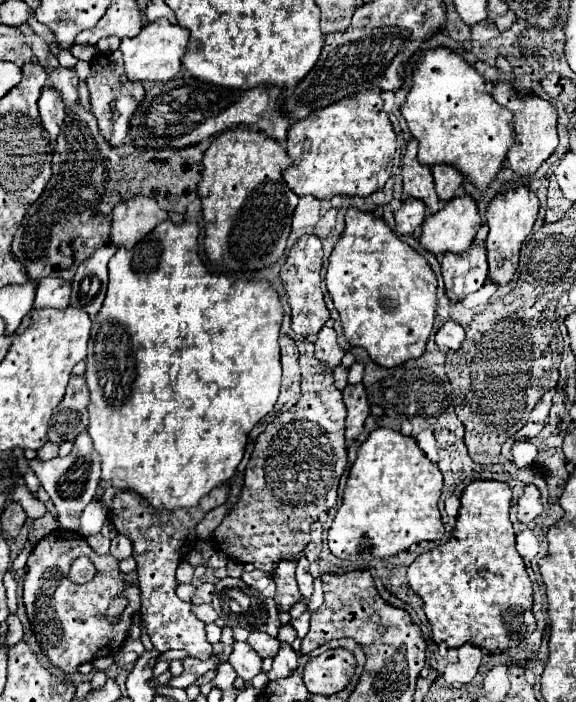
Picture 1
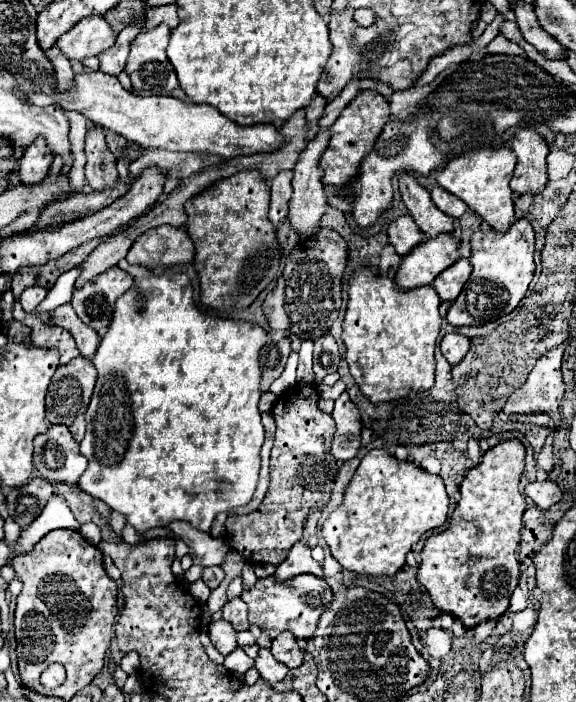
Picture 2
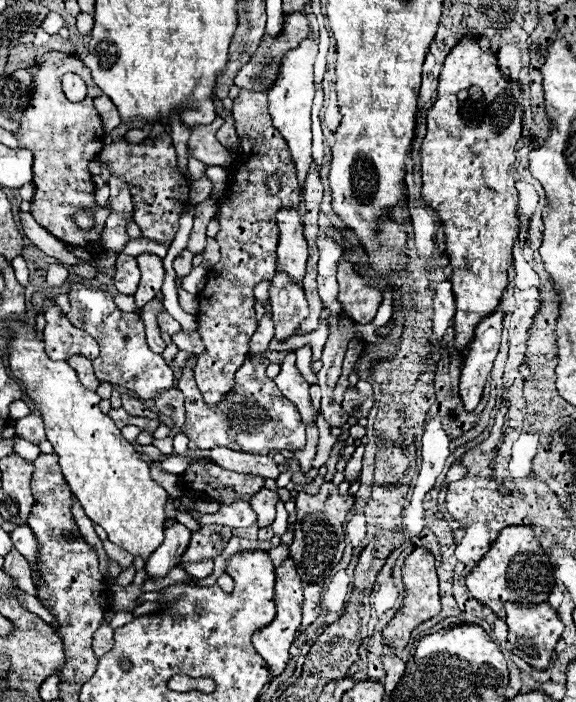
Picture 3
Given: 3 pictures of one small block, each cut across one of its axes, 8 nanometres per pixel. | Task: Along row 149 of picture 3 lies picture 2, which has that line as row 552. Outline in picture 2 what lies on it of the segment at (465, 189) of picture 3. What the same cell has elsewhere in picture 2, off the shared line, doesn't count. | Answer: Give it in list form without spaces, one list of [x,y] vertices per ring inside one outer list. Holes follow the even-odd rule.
[[[518,438],[504,440],[490,448],[478,466],[468,470],[462,486],[460,486],[460,502],[450,518],[446,530],[432,534],[420,556],[420,570],[418,582],[428,590],[432,602],[442,612],[450,612],[462,620],[466,628],[474,628],[476,624],[502,616],[508,608],[510,594],[514,592],[520,576],[520,562],[516,558],[516,548],[520,544],[520,530],[522,530],[522,514],[526,510],[526,500],[520,494],[520,476],[524,472],[524,446]]]

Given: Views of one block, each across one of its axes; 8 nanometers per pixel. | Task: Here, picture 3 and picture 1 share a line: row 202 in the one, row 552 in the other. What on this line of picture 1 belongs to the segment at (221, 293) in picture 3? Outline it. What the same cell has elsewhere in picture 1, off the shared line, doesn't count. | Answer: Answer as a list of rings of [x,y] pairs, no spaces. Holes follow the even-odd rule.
[[[304,340],[298,348],[302,396],[292,410],[276,416],[258,436],[246,466],[242,496],[214,530],[220,552],[264,572],[272,572],[282,558],[296,558],[308,546],[312,522],[338,502],[338,482],[348,464],[342,392],[334,386],[330,368],[314,356],[314,344]]]

